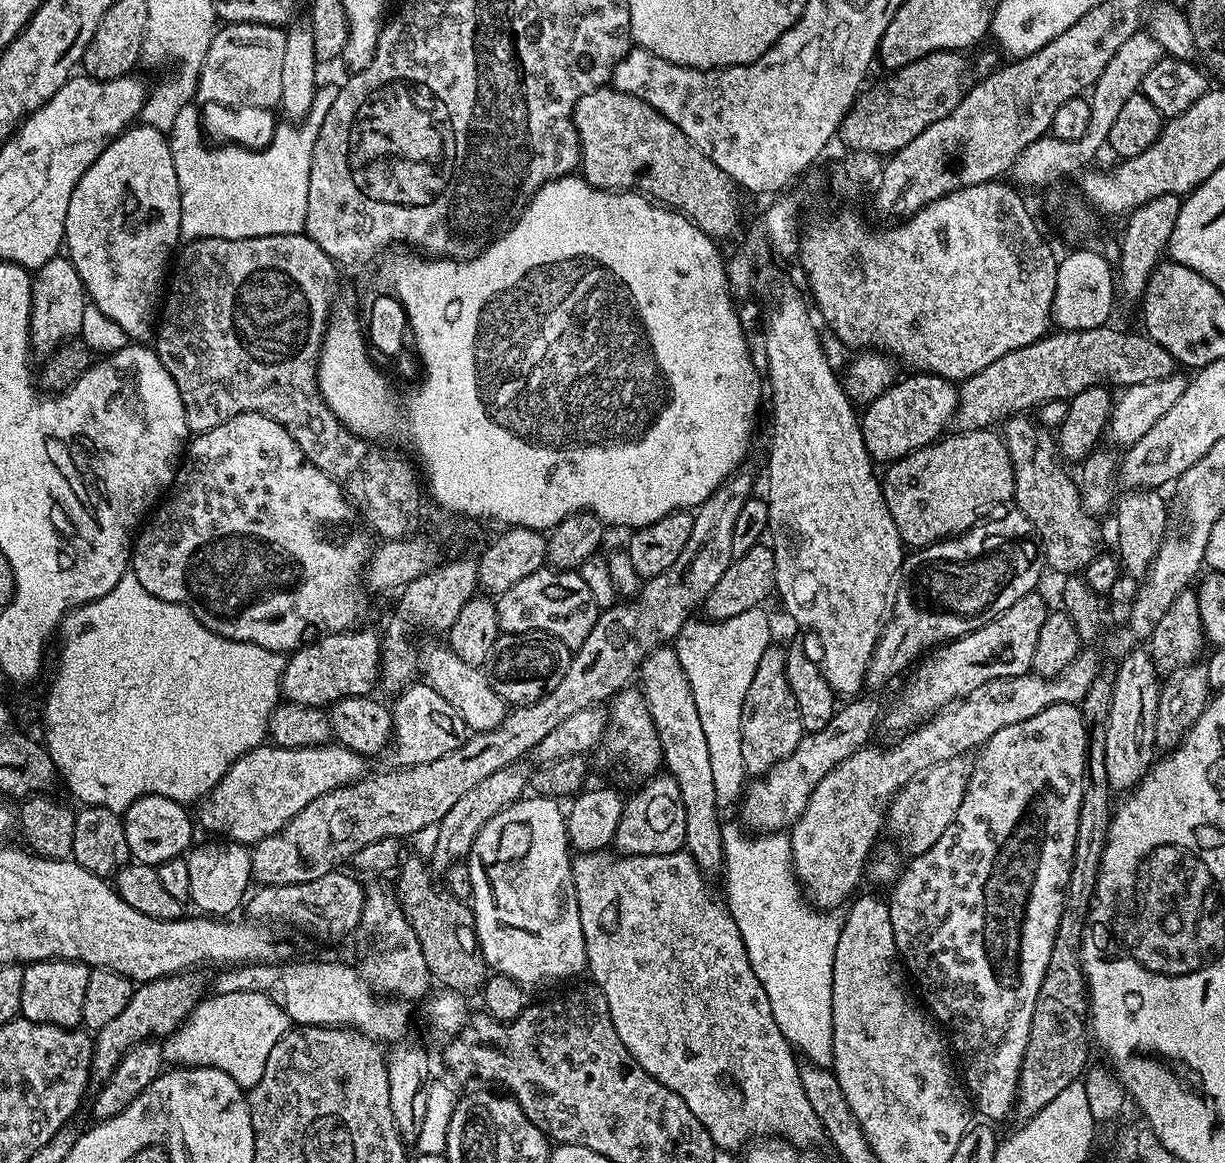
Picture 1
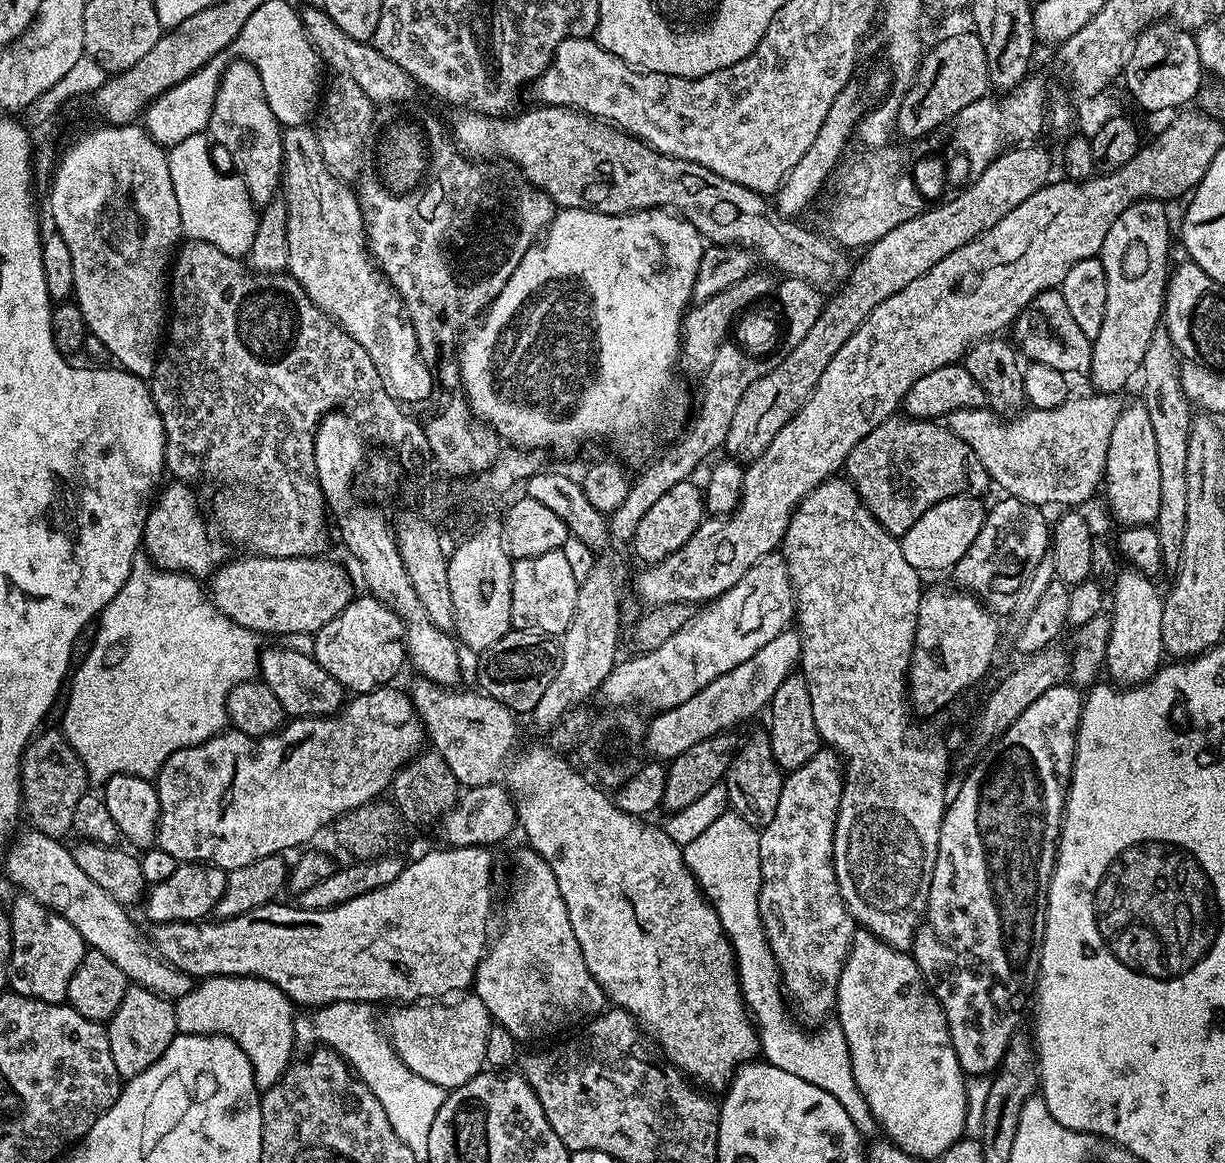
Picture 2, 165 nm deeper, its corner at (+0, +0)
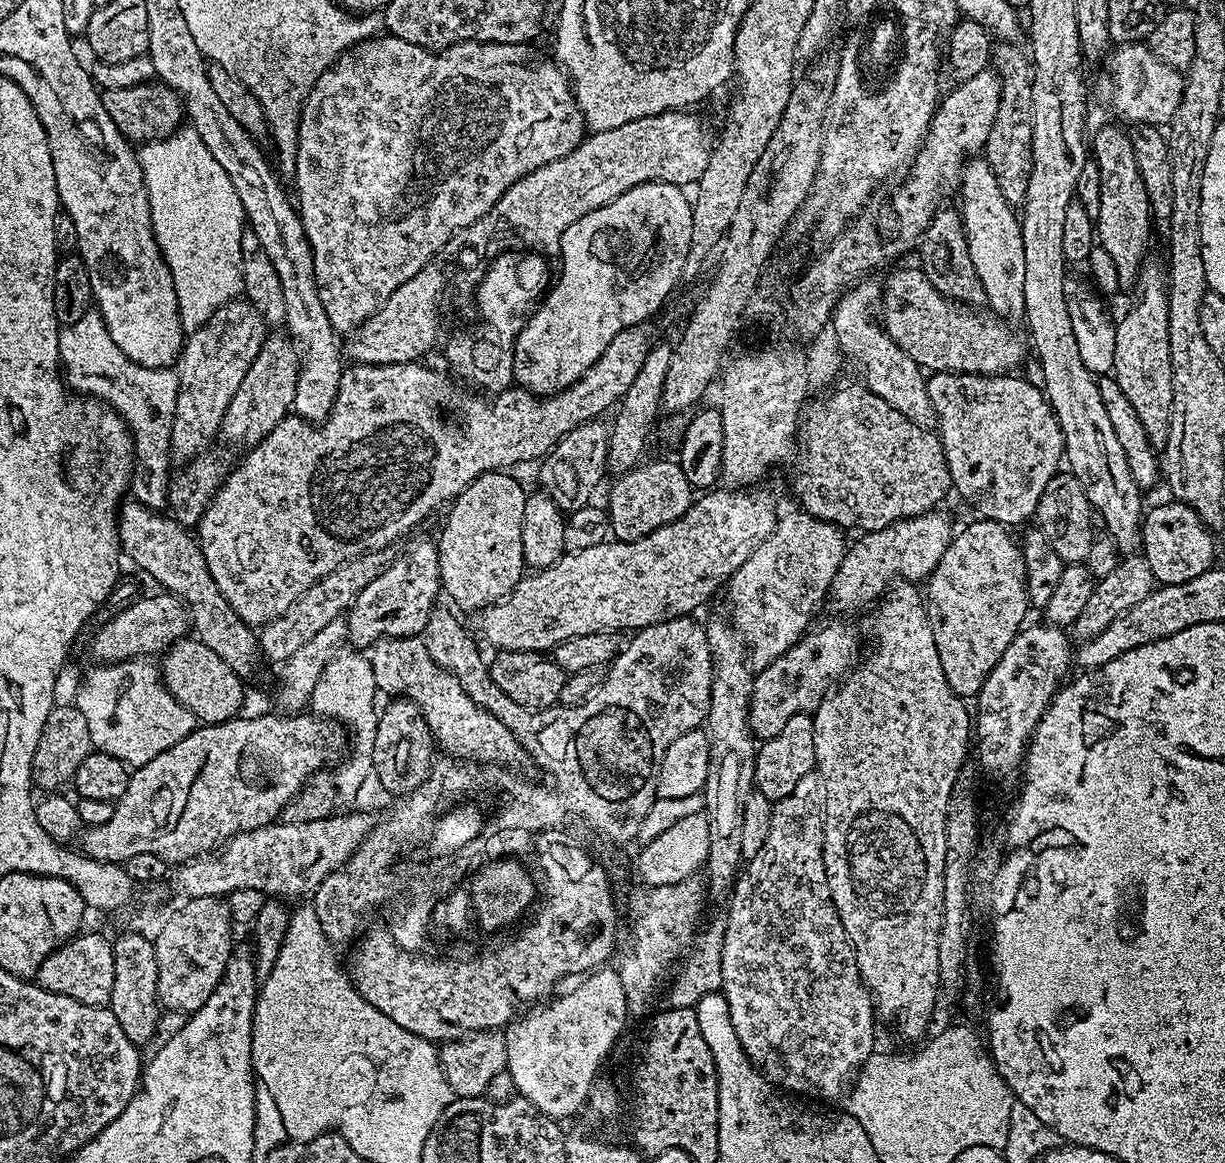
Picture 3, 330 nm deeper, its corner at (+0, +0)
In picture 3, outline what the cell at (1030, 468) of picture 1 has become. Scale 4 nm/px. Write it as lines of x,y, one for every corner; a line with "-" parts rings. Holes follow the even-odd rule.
942,207
925,227
925,232
921,234
918,243
918,253
920,252
918,267
926,274
926,278
934,286
934,290
947,296
949,300
965,306
987,305
986,290
983,289
982,280
970,258
961,213
955,207
954,209
950,207

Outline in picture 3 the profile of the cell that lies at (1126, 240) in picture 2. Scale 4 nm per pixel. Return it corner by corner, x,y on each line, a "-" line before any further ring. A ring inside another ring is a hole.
1100,128
1093,140
1091,137
1090,148
1102,178
1102,202
1094,218
1096,238
1099,247
1104,248
1114,266
1118,266
1121,285
1135,285
1146,260
1144,255
1148,252
1148,239
1154,233
1154,221
1146,182
1142,182
1142,174
1134,158
1132,138
1120,128

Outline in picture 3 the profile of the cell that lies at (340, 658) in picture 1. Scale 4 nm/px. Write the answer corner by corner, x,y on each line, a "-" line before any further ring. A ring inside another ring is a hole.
424,540
421,544
416,544
412,548
409,556
397,555
388,567
362,590
352,601
352,607
346,614
346,623
348,625
347,639
352,640
351,647
371,649
372,645
377,644
379,640
385,640
391,636
420,636
423,628
428,621
428,613
433,612
438,607
436,600
442,596
442,585
440,582
440,549
435,543

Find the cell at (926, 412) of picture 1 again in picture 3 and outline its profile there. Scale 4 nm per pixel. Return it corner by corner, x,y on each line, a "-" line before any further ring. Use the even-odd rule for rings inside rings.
933,372
927,377
930,402
936,411
939,431
945,437
968,436
968,472
960,472
960,470
953,471
952,486
955,495
960,495
976,511
975,515
977,517
993,520
1005,526
1024,523
1024,525
1027,525
1035,517
1038,498
1042,498
1042,490
1046,490
1046,482
1050,482
1050,478
1061,471
1062,461
1064,460
1064,435
1058,426
1056,415
1052,413
1052,407
1048,404
1048,397
1044,395
1043,391
1037,385
1035,388
1030,381
1023,380
1022,377
1016,375
1020,374
980,376
978,374
970,374
969,372

